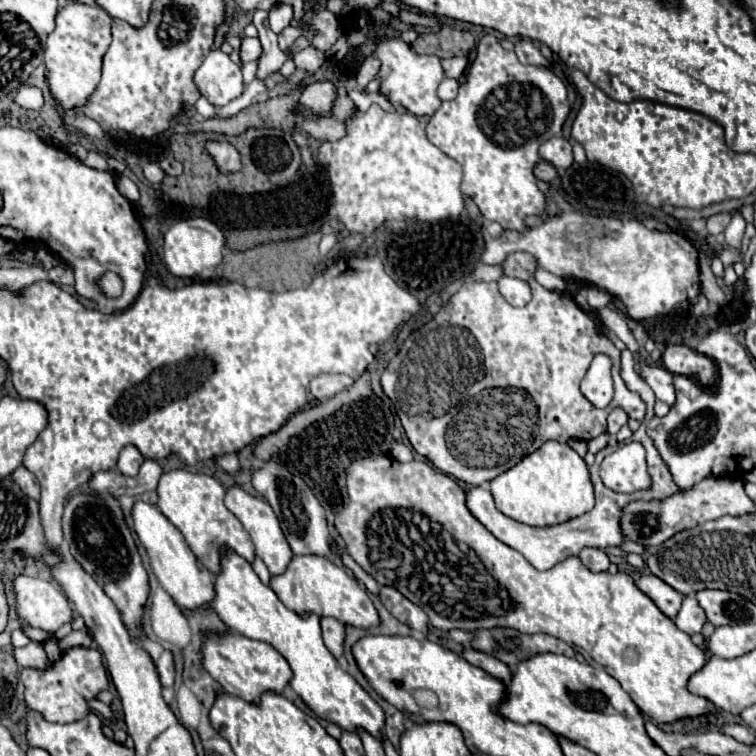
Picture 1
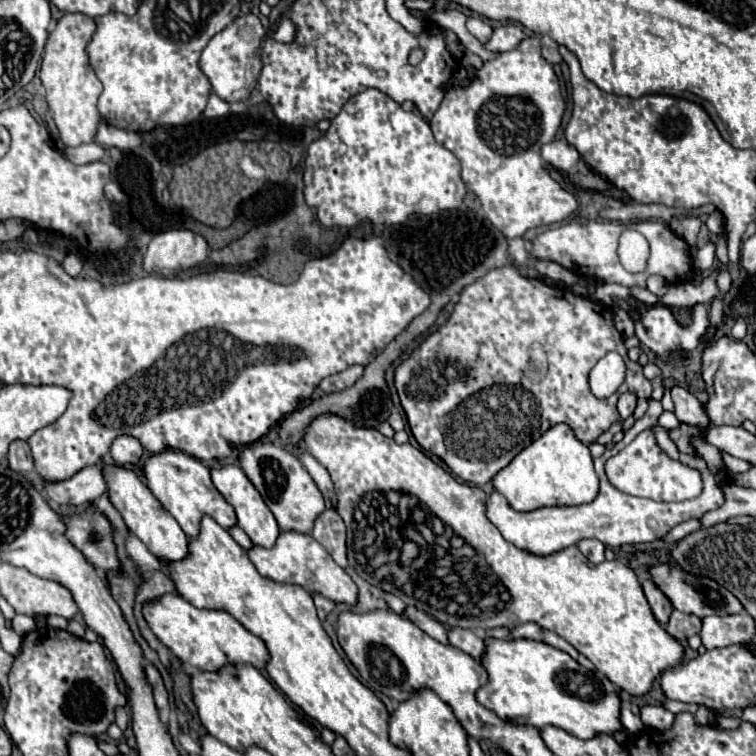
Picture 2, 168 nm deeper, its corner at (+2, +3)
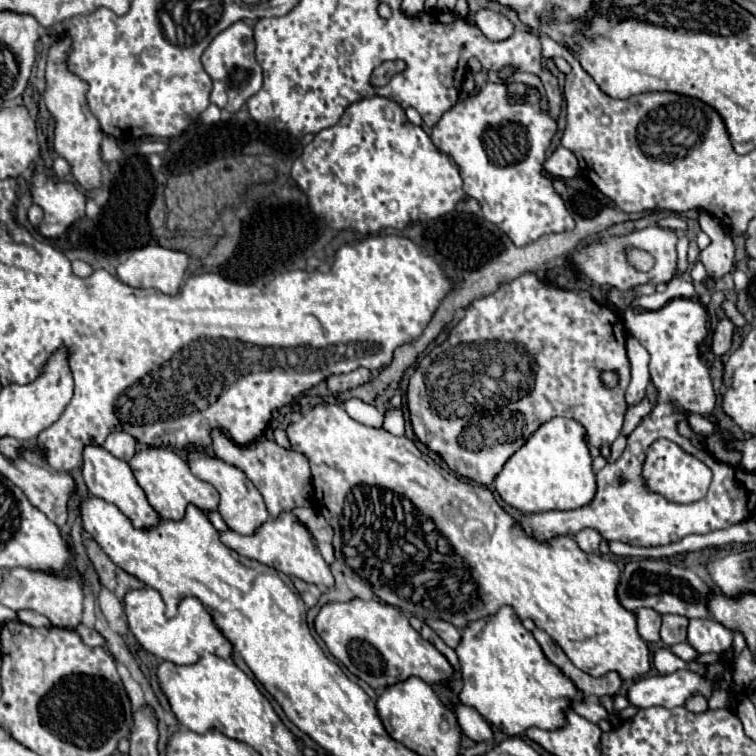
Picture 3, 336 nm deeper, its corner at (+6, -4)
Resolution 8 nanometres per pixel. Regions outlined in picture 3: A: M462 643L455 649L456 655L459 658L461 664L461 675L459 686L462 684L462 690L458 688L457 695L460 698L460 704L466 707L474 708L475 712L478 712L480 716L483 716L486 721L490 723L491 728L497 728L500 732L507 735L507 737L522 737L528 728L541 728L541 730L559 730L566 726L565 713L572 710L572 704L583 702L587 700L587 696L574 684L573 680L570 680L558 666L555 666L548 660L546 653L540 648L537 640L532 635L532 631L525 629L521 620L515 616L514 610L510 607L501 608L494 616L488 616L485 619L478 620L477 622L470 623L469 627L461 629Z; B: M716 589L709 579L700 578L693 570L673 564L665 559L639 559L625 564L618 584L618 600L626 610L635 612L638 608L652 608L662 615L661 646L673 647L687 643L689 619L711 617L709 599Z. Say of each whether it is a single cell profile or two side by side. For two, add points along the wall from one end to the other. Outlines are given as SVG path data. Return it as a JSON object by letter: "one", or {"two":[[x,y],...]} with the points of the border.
{"A":"one","B":{"two":[[662,615],[673,613],[689,618]]}}

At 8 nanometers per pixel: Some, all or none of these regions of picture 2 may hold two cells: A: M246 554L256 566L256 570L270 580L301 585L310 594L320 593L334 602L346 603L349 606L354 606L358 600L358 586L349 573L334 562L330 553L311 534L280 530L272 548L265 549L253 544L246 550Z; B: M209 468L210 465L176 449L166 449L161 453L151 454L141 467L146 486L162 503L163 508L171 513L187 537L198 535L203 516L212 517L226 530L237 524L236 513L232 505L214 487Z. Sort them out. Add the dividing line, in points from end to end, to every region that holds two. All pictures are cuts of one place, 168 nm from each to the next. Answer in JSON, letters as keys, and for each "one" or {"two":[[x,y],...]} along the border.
{"A":"one","B":"one"}

